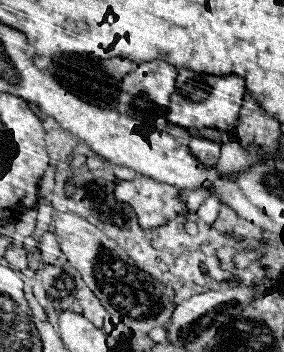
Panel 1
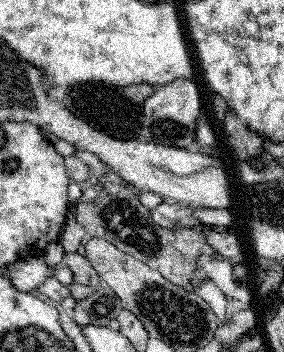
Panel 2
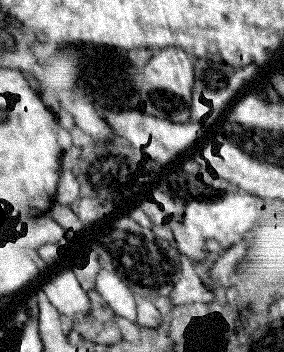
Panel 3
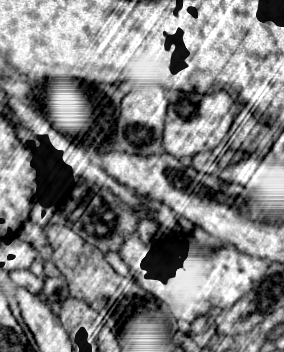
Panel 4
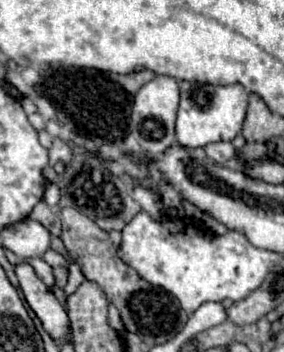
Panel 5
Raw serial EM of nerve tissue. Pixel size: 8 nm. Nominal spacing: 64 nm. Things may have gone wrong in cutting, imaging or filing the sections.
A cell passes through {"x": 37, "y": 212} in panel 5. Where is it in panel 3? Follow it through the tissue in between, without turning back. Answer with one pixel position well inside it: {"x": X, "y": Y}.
{"x": 65, "y": 217}

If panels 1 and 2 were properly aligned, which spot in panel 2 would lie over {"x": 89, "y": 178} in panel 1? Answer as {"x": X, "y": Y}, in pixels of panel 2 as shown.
{"x": 112, "y": 204}

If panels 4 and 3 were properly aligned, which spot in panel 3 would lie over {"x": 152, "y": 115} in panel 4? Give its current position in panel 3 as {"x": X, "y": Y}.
{"x": 180, "y": 84}

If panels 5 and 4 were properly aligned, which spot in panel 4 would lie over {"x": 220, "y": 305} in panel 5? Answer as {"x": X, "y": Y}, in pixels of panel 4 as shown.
{"x": 215, "y": 312}

